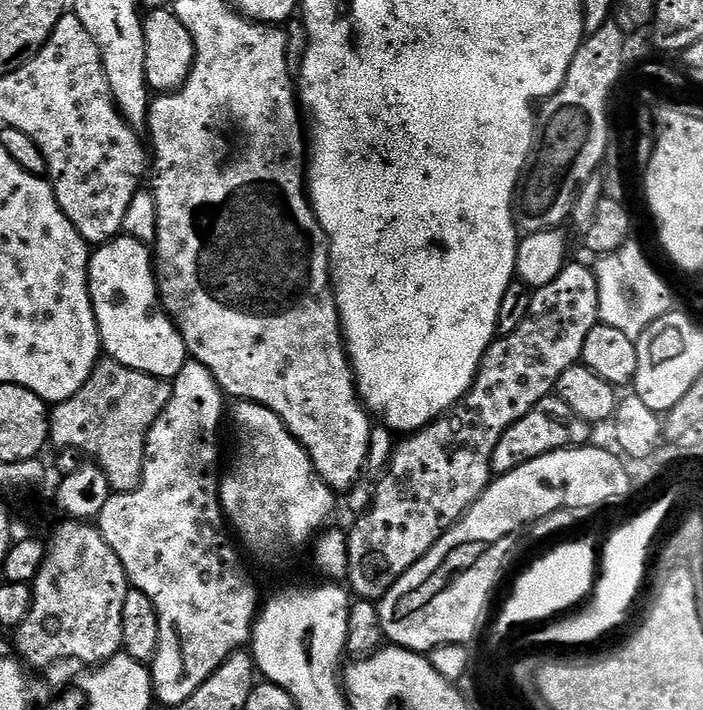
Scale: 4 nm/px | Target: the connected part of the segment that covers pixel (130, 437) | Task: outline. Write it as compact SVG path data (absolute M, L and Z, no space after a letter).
M101 358L82 390L51 409L48 421L51 447L77 448L91 458L106 474L113 493L138 490L144 473L146 438L171 397L169 381L142 370L130 370L130 366L122 366L117 360Z

